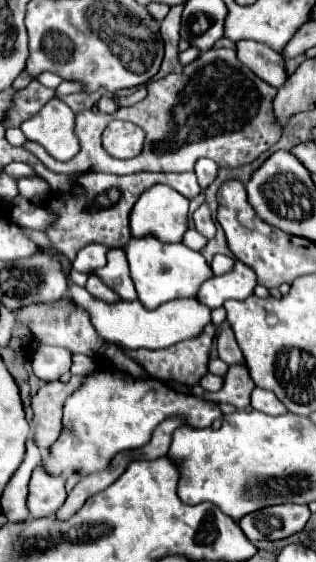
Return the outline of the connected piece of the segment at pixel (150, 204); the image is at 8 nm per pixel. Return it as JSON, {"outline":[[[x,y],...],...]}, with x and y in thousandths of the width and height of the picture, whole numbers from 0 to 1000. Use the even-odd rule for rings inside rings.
{"outline":[[[481,331],[443,349],[430,367],[418,370],[411,406],[418,406],[418,420],[430,423],[456,416],[487,416],[513,431],[570,431],[576,413],[595,409],[595,356],[538,331]]]}

